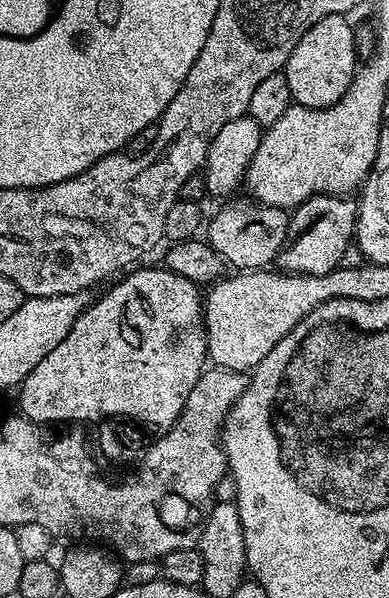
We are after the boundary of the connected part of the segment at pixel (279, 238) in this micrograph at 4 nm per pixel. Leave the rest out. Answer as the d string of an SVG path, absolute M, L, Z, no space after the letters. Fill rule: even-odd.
M257 201L245 202L230 203L227 207L220 208L215 213L214 220L211 223L209 220L204 231L205 238L231 268L242 271L269 268L286 244L290 215L281 207L269 207L266 203Z

